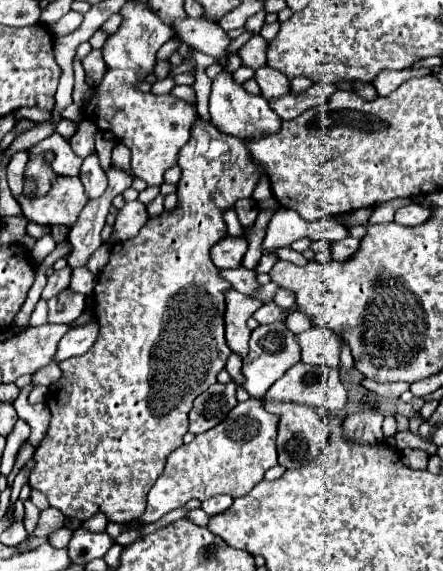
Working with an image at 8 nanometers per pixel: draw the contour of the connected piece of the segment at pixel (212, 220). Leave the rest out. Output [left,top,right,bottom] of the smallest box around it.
[29,118,265,524]

